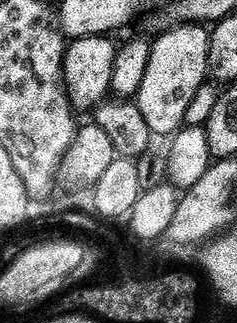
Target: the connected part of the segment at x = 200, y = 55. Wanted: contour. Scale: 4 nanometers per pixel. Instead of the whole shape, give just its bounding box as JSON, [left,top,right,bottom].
[137,26,211,137]

